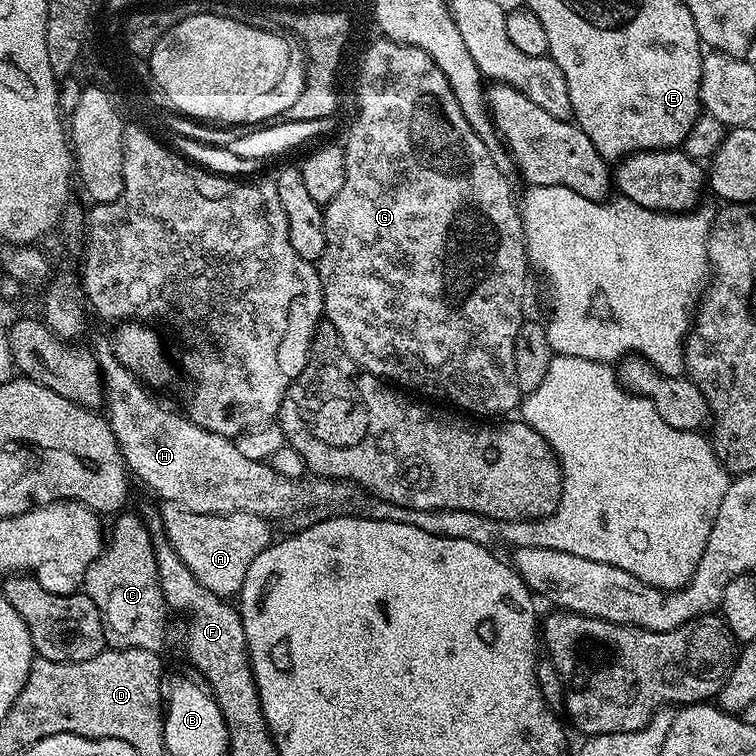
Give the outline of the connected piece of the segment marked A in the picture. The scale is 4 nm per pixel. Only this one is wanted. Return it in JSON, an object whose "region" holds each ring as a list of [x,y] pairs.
{"region":[[[164,504],[159,514],[168,544],[174,546],[178,558],[186,562],[190,574],[194,574],[194,578],[216,596],[239,597],[250,562],[254,562],[254,558],[258,558],[258,554],[262,554],[262,550],[266,550],[274,540],[272,528],[268,525],[271,523],[258,514],[194,514],[182,510],[177,504]]]}

